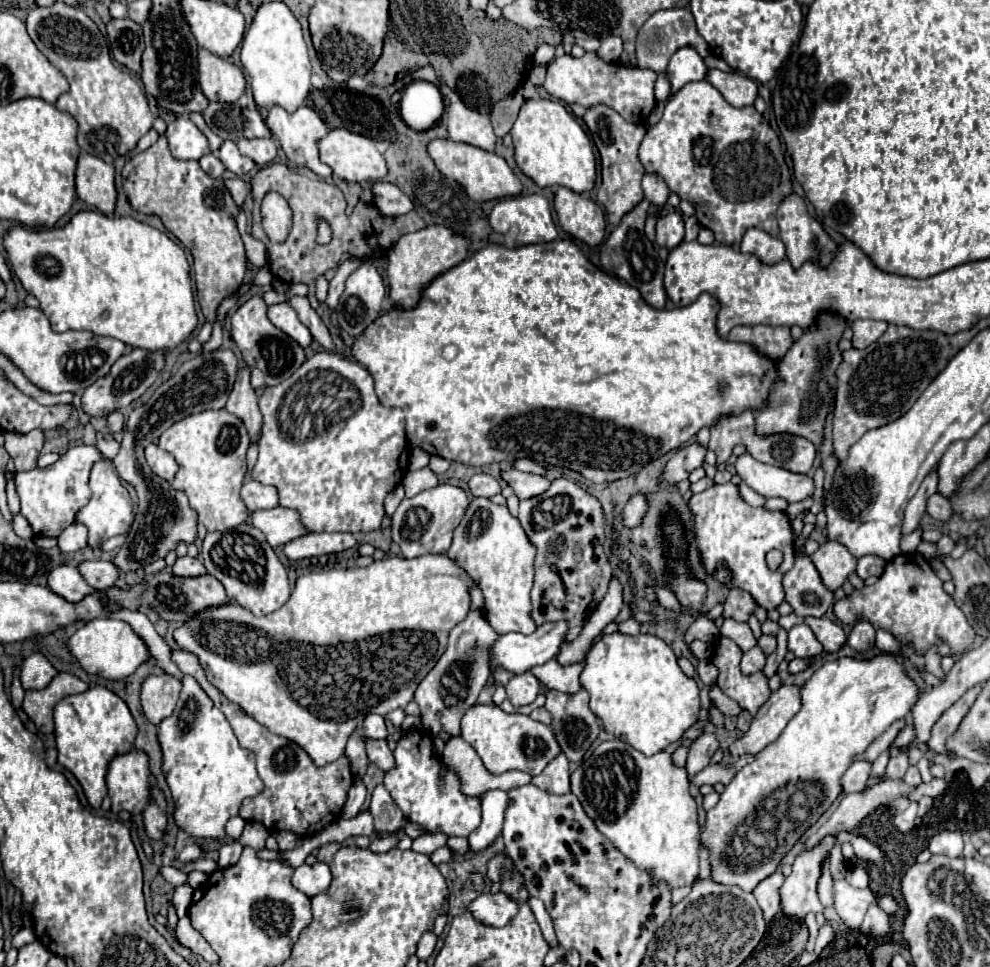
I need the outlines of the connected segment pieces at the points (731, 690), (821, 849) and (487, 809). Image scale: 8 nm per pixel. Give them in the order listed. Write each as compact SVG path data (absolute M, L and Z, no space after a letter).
M718 637L712 653L712 663L720 671L716 685L728 697L732 697L742 709L756 717L758 709L770 699L772 691L764 671L744 675L740 671L740 659L742 659L740 647L728 637Z
M826 837L818 847L800 853L792 865L792 873L780 887L780 911L794 919L804 919L806 913L818 911L820 901L816 893L816 883L820 877L820 865L830 853L834 837Z
M492 789L484 795L484 799L482 799L482 823L476 831L472 831L468 835L472 851L486 849L502 833L504 813L510 805L512 805L512 799L508 797L508 791Z

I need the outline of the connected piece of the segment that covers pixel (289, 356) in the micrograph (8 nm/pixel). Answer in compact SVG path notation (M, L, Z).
M254 295L250 297L242 307L238 307L238 311L232 315L230 319L230 335L234 339L234 343L238 345L244 361L248 363L248 367L258 367L264 373L266 385L278 385L284 379L288 379L306 359L304 349L290 339L286 333L282 333L278 327L274 327L268 317L266 317L266 309L268 305L264 303L262 297Z

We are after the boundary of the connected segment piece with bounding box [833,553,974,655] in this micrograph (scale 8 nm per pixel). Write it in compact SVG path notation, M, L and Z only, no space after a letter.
M910 553L910 555L898 555L892 561L886 563L882 577L874 583L868 585L860 591L854 591L852 595L839 601L835 601L833 612L839 622L843 624L854 623L854 621L870 621L876 629L886 629L888 633L892 633L896 639L900 639L902 643L912 643L916 647L916 651L924 653L928 647L932 645L940 645L940 653L946 655L954 655L956 651L966 651L968 645L974 639L974 629L968 625L966 615L956 607L954 599L942 589L942 581L934 575L930 563L920 555L920 553Z

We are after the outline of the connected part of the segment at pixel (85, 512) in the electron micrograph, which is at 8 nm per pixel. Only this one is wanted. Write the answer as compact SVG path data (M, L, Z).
M96 463L92 467L90 489L92 489L92 499L90 499L88 505L84 505L78 511L76 521L80 521L80 523L84 523L88 527L88 545L92 549L100 549L100 545L106 539L110 539L114 535L122 535L122 533L126 533L130 529L130 525L134 521L134 507L132 507L130 493L122 485L122 479L114 471L112 463Z

